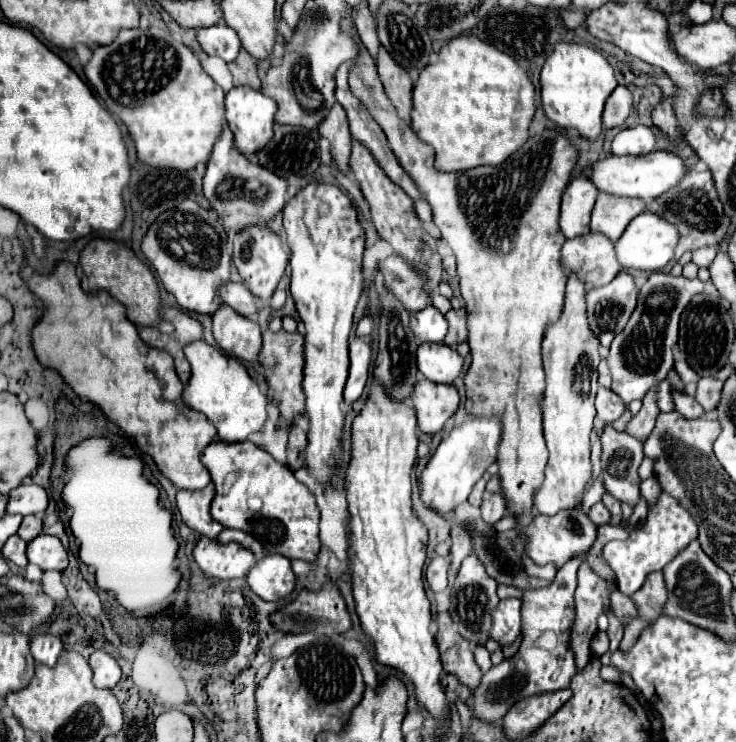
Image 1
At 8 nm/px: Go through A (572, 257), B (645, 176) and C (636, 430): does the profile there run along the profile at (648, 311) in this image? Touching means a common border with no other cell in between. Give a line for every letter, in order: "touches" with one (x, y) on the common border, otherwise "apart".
A: apart
B: apart
C: touches (648, 390)

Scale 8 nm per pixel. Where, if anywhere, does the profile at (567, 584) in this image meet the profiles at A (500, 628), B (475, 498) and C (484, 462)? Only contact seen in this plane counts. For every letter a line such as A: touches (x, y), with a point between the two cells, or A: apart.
A: touches (521, 621)
B: apart
C: apart

